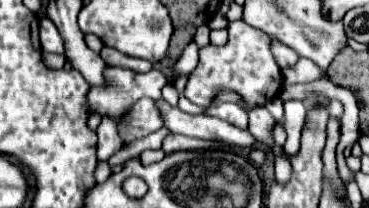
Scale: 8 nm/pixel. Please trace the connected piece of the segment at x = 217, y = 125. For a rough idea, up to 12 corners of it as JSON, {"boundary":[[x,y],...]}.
{"boundary":[[165,100],[157,108],[171,134],[251,148],[255,138],[209,114],[191,116]]}

